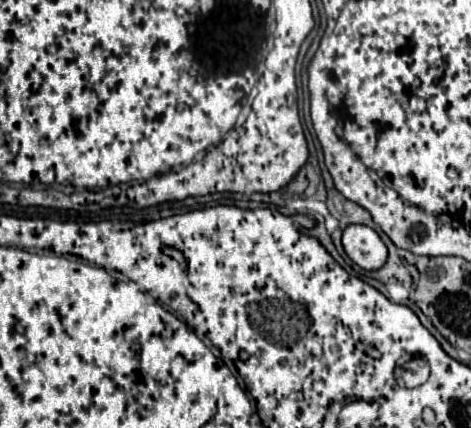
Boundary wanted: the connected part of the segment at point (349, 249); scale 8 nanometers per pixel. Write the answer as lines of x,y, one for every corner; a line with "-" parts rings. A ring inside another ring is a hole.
351,224
343,230
343,248
363,270
377,270
387,260
387,246
379,234
363,224

